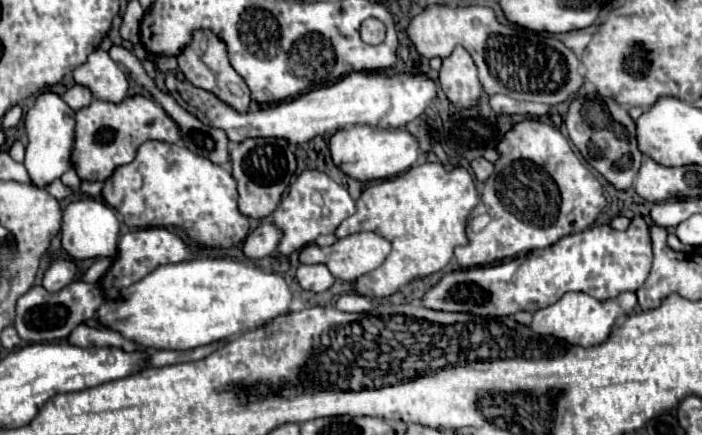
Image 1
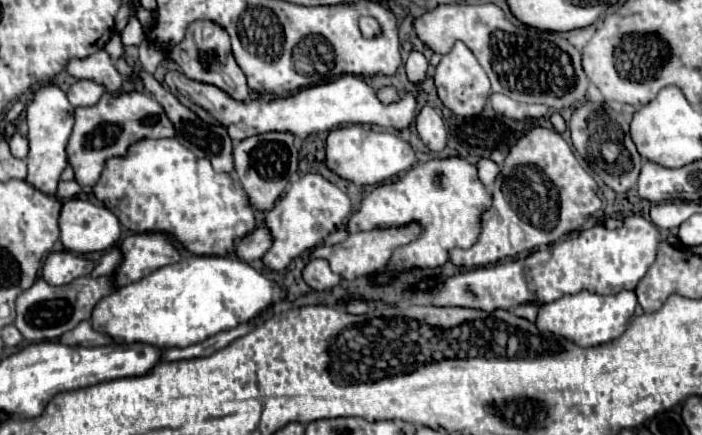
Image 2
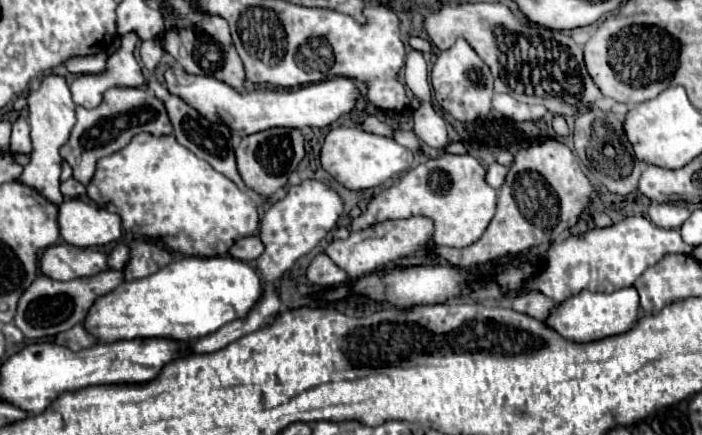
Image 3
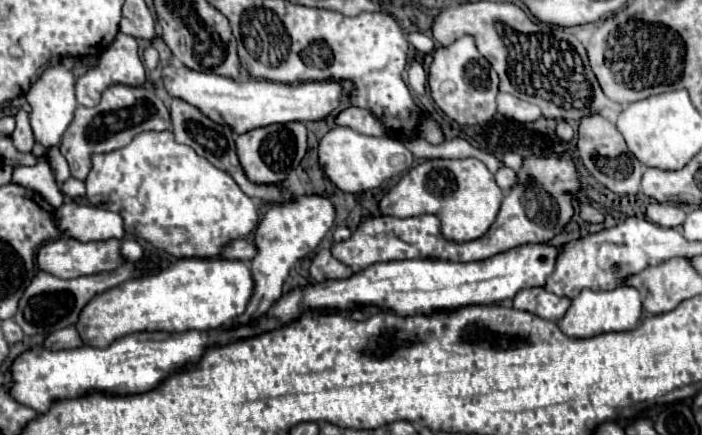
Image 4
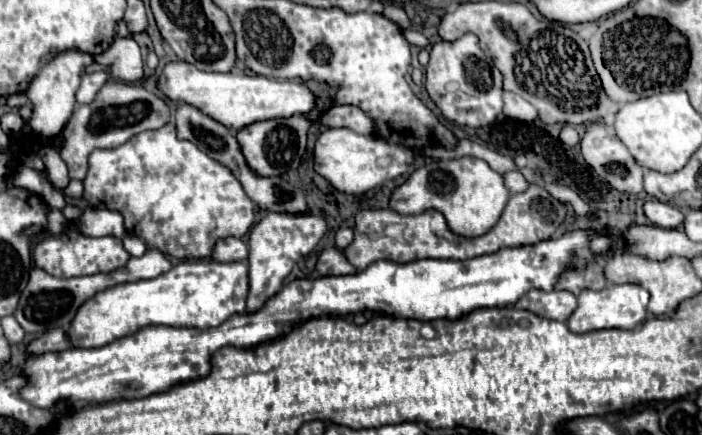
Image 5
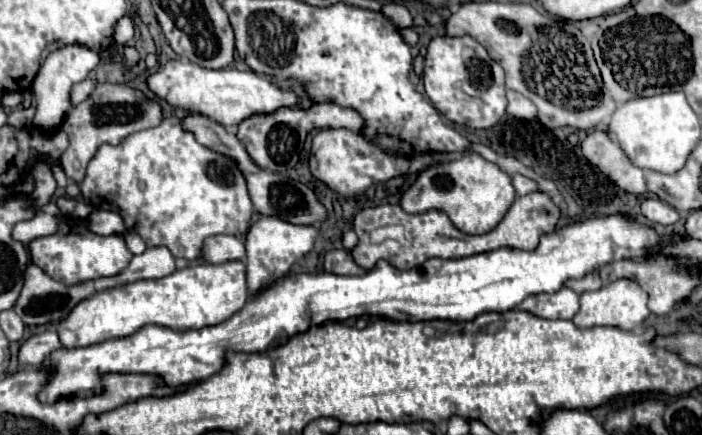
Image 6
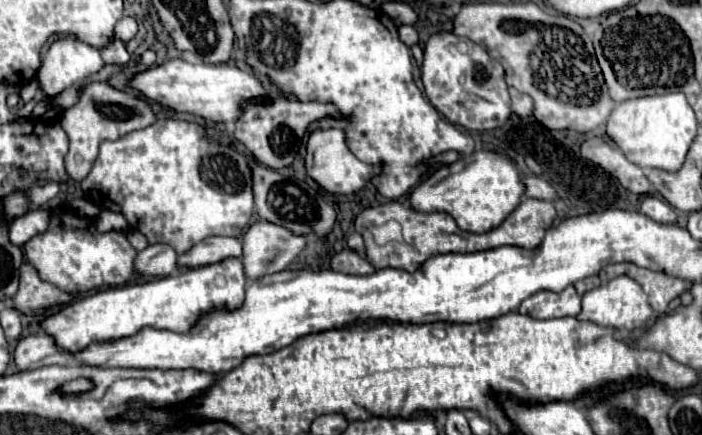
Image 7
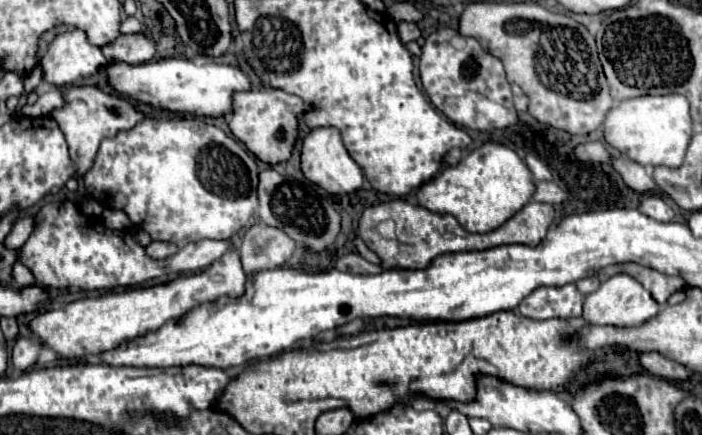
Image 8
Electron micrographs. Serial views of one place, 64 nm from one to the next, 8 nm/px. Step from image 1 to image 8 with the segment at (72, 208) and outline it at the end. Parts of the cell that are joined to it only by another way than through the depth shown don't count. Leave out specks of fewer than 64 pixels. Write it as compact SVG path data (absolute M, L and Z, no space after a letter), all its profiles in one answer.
M104 210L102 218L104 218L104 226L110 230L126 230L132 226L128 216L120 210Z

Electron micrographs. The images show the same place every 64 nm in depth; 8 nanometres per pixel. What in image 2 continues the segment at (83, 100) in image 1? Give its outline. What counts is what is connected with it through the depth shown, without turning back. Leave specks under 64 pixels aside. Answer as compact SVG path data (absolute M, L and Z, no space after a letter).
M78 80L70 86L70 90L66 92L68 102L78 108L78 106L92 106L100 100L100 96L104 94L104 88L96 82L88 82L88 80Z

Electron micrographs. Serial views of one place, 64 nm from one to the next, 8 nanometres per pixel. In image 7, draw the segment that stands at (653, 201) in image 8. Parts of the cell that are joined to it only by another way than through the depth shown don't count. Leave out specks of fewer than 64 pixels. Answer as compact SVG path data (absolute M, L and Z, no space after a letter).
M646 196L642 200L640 212L646 214L648 218L652 218L654 222L660 222L660 224L674 224L676 218L678 218L676 210L668 202L664 202L664 200L656 198L656 196Z

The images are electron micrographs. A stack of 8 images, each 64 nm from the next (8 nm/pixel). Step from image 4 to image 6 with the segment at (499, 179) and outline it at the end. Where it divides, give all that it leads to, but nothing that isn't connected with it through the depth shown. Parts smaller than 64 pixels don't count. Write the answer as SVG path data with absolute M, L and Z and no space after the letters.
M514 174L514 176L512 176L512 186L514 186L514 190L516 190L518 196L524 196L524 194L528 194L528 192L538 190L536 182L532 182L530 178L526 178L526 176L522 176L522 174Z

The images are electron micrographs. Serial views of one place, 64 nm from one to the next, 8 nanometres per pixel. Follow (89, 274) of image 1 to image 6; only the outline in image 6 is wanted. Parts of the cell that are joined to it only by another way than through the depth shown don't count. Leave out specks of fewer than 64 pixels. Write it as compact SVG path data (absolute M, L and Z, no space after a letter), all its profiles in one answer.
M126 232L126 234L124 234L124 240L126 240L126 246L128 246L128 250L130 250L132 254L142 254L142 252L146 250L144 240L142 240L136 232Z

